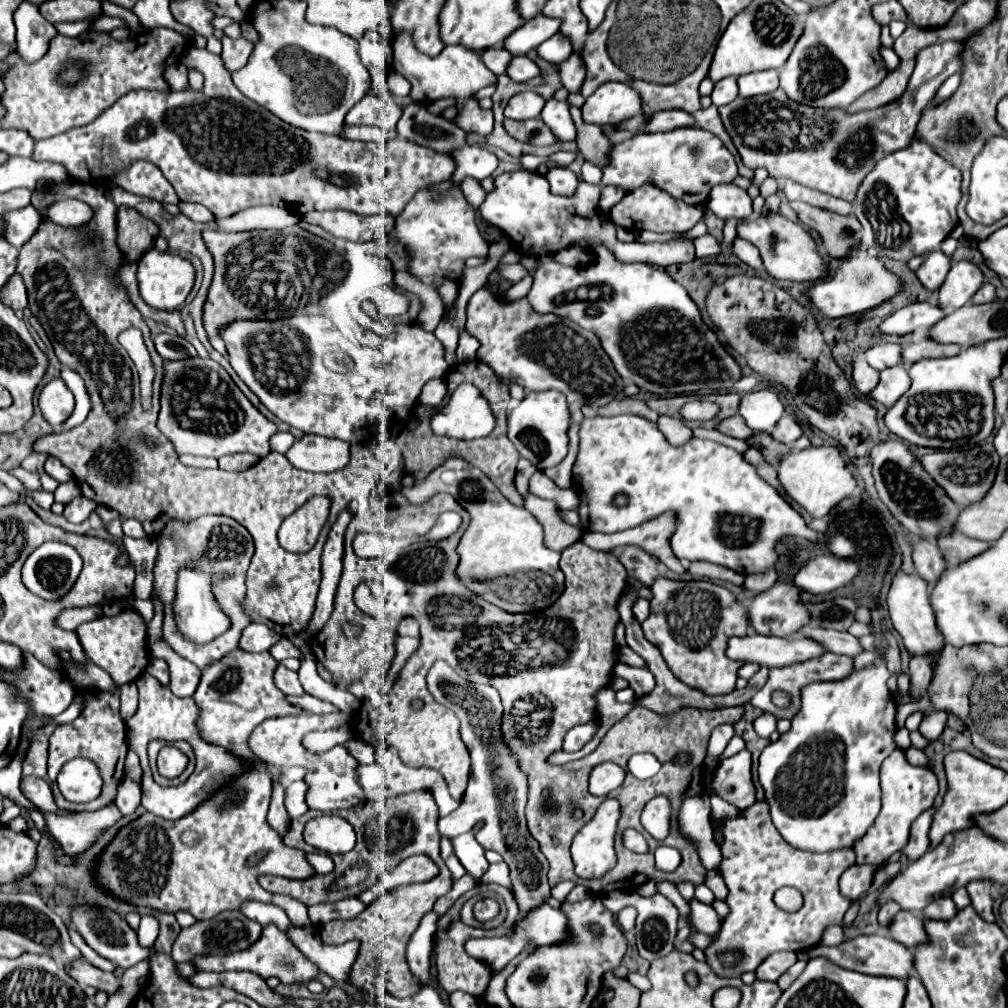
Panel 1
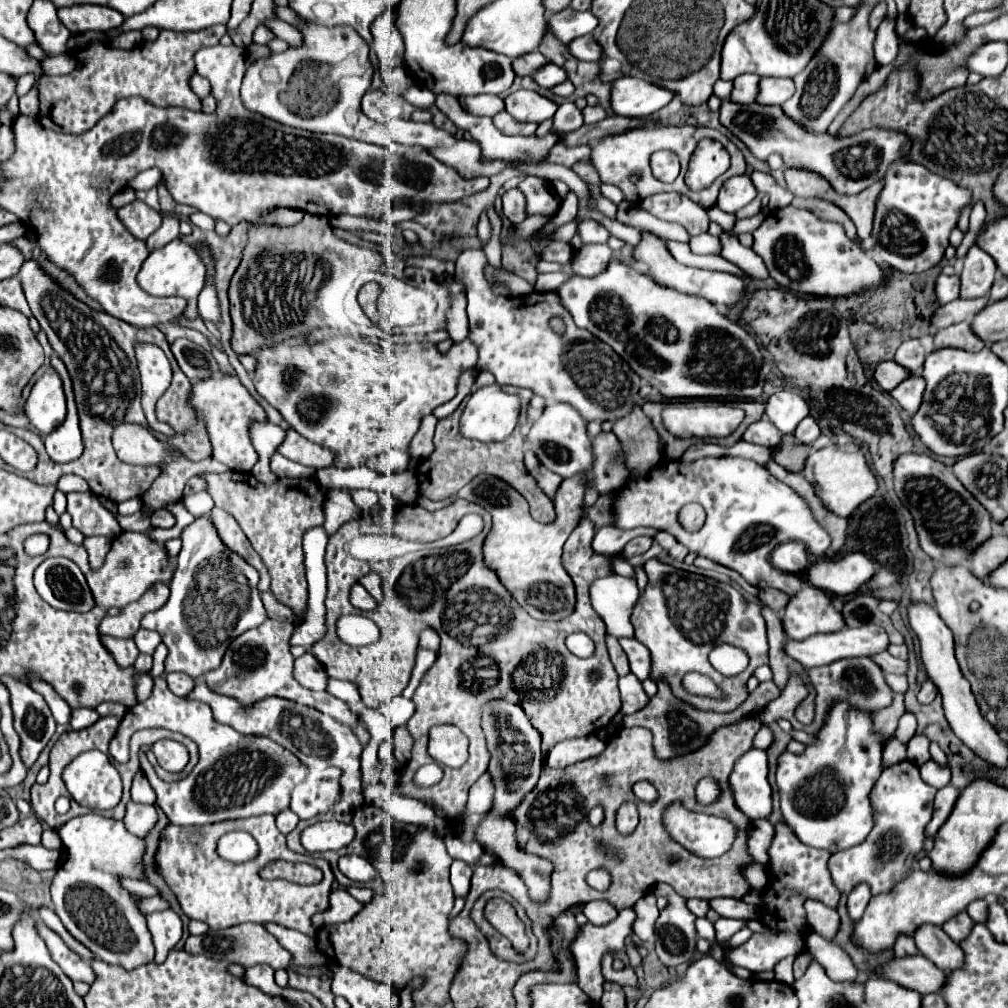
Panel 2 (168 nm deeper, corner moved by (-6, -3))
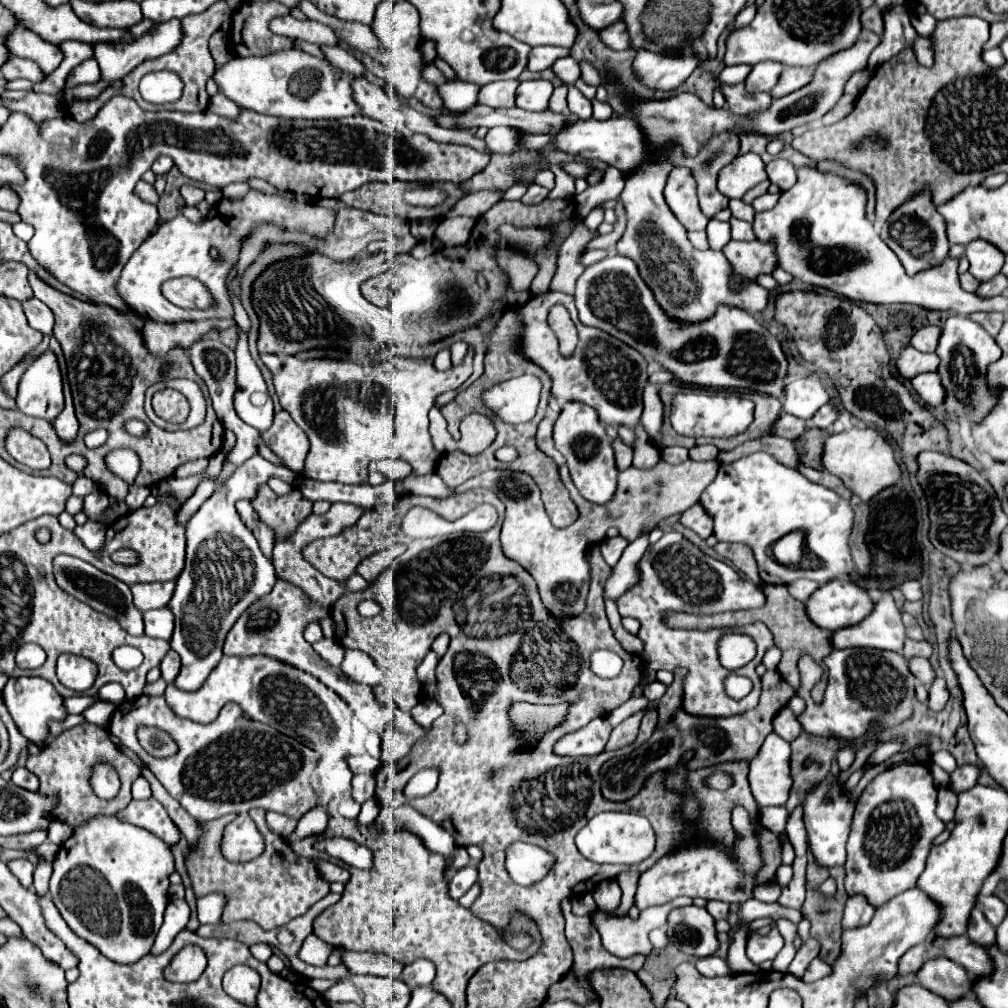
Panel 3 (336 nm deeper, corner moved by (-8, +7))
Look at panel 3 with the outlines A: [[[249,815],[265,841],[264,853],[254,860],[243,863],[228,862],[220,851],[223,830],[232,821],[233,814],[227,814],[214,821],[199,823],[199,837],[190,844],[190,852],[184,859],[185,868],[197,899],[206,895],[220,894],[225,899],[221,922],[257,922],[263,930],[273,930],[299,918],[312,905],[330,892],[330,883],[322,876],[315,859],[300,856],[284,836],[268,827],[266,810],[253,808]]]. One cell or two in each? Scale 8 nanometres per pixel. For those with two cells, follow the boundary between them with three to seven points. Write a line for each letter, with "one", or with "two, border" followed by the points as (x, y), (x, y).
A: one

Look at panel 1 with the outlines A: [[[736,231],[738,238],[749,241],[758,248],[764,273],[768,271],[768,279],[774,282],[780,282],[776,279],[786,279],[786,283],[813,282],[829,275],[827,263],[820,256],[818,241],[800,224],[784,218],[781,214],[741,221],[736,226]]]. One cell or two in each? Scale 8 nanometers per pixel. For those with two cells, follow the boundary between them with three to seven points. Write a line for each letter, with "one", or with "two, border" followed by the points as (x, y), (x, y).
A: one

